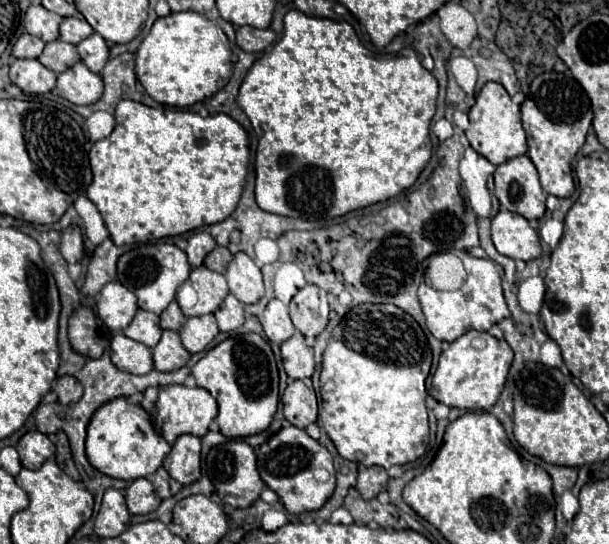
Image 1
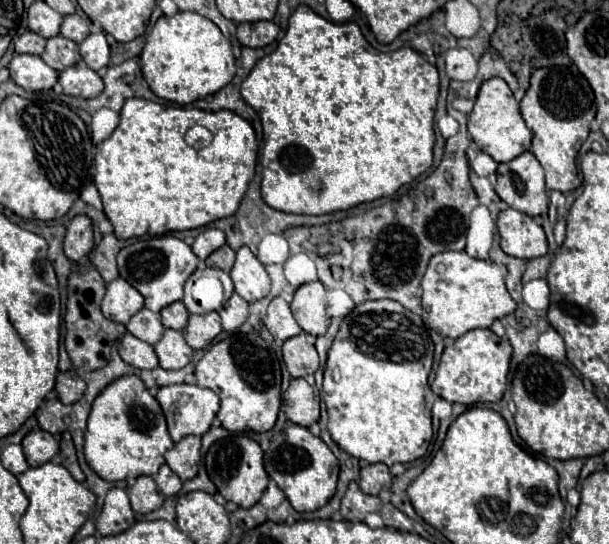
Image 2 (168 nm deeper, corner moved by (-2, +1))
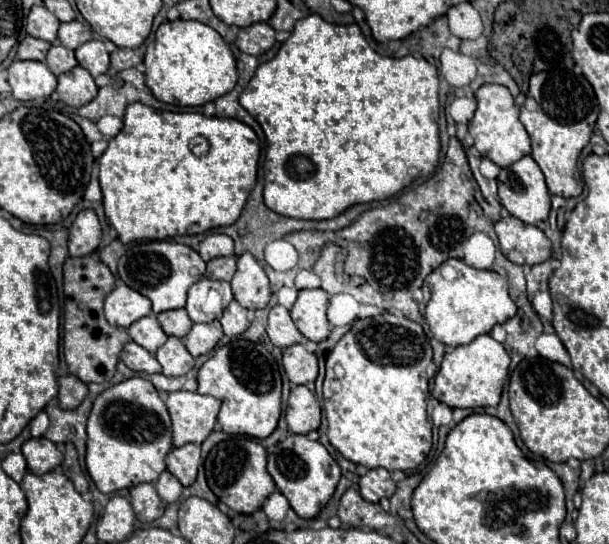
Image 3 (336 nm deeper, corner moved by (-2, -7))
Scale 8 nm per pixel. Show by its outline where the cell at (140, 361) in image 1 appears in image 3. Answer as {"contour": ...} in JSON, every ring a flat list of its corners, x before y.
{"contour":[[128,342,128,344,124,346,120,358,122,358,122,362,124,362,130,370,134,370,134,372,156,374,156,372,162,370,160,364,158,364,158,360,156,360,148,350,144,350,142,346,138,346,136,342]]}

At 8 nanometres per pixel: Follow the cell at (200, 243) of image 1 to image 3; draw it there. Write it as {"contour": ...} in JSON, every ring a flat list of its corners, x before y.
{"contour":[[208,234,198,248,198,254,204,262,218,258,218,256,232,256,234,254,234,242,226,234]]}

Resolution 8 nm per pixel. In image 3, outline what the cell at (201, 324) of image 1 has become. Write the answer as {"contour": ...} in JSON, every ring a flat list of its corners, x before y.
{"contour":[[218,320,210,322,210,324,194,324,192,330,188,332,186,338,182,338,186,350,196,358,200,354,210,354,216,344,222,340,224,332]]}

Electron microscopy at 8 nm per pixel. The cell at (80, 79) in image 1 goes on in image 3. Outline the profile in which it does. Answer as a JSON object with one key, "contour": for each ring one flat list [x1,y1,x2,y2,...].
{"contour":[[76,66,60,76,60,100,64,104,84,106,92,102,96,94,98,94,98,86,94,84,90,72,86,72,82,66]]}

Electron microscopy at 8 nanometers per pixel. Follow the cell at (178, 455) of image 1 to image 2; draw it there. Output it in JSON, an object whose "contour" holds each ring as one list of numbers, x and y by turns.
{"contour":[[186,436,174,444,172,450,164,454,166,464,180,476,182,482,198,474,201,461,201,437]]}

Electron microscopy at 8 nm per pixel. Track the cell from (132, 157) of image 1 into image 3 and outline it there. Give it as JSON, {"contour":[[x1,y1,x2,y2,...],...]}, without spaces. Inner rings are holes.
{"contour":[[130,104,126,108,126,114,124,114,124,128,118,136,110,138,110,144,106,148,106,152,100,156,98,160,98,166,100,166,100,188,102,188,102,196,104,196,104,212,106,212,106,218,110,222,110,226,116,228,118,232,118,240,122,240,122,244,130,244,134,240,166,240,166,238,172,238,172,236,186,236,186,234,202,234,210,228,218,228,218,226,230,226,238,220,244,204,246,204,246,198,248,194,252,192,252,188,256,184,257,172,259,166,259,159,261,155,261,148,259,145,258,136,254,134,254,130,250,126,246,126,244,122,240,120,234,120,234,118,208,118,200,112,158,112,150,106,144,106,144,104],[194,136,204,136,208,138,210,142,210,152,206,156,194,156,190,150,188,150,188,142,190,138]]}

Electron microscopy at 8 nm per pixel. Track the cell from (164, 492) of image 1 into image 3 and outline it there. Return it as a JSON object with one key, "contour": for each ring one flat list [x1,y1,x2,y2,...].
{"contour":[[168,470,160,474,160,478,154,482,154,486,156,486,158,496,160,496,160,500,162,500,164,504,176,502,176,500,180,498,182,490,184,490,184,486,178,482,178,478,172,476]]}

